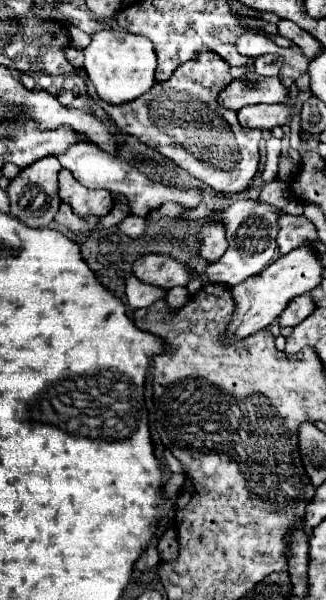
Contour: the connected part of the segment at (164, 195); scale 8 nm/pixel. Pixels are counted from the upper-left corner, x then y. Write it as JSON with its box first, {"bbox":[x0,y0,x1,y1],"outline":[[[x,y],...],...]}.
{"bbox":[59,144,209,218],"outline":[[[89,144],[71,146],[65,154],[59,156],[59,162],[61,162],[63,168],[71,170],[73,176],[77,176],[77,180],[83,186],[87,186],[87,188],[107,188],[111,192],[127,196],[131,212],[137,214],[137,216],[143,216],[143,218],[151,210],[157,210],[167,200],[177,202],[185,208],[195,208],[205,198],[205,194],[209,192],[209,190],[201,190],[201,188],[175,188],[175,186],[165,186],[165,184],[159,184],[159,182],[151,182],[143,172],[131,168],[125,160],[119,160],[117,156],[107,154],[101,148],[89,146]]]}

